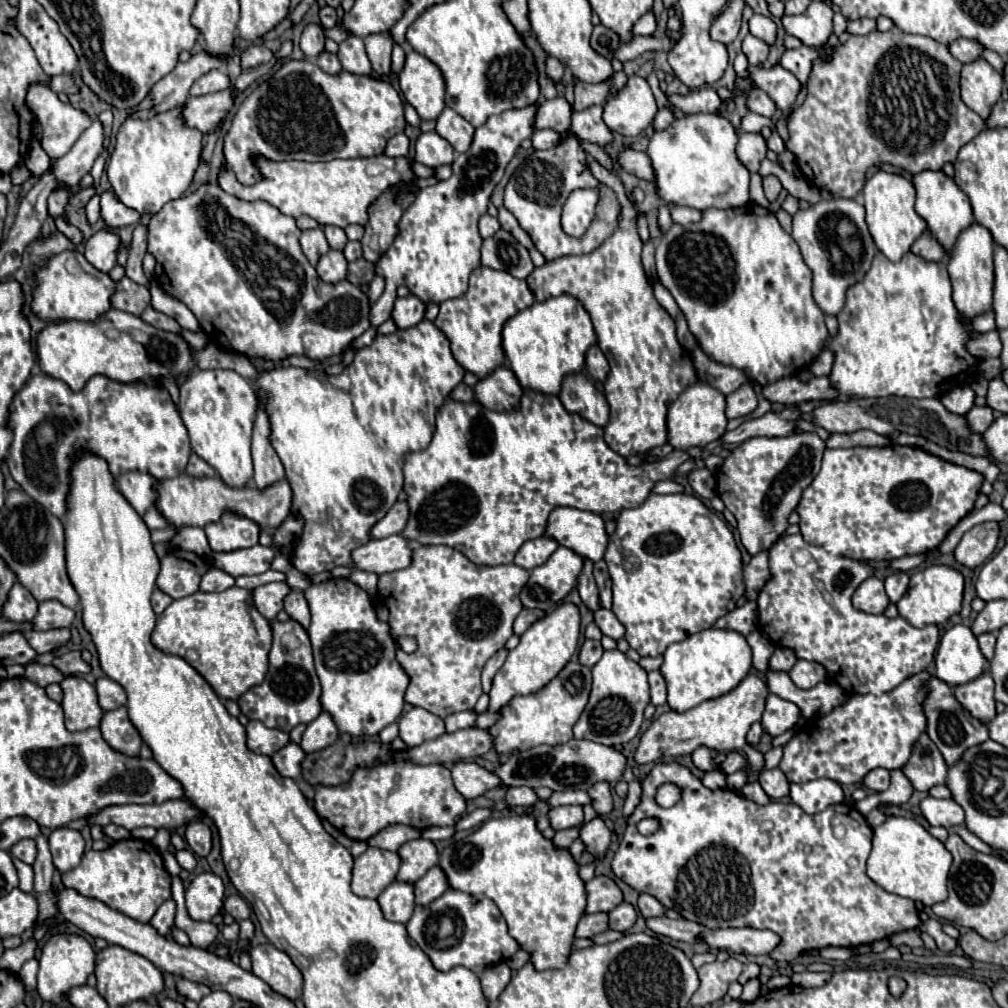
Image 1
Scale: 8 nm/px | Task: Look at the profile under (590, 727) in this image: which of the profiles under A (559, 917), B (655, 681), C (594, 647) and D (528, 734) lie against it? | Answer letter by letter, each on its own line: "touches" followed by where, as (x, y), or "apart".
A: apart
B: touches (648, 687)
C: touches (598, 659)
D: touches (585, 704)

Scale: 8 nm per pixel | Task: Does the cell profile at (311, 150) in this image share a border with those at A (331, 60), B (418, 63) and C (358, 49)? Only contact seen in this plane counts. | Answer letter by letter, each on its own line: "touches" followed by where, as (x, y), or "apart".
A: touches (325, 71)
B: touches (400, 95)
C: touches (355, 73)

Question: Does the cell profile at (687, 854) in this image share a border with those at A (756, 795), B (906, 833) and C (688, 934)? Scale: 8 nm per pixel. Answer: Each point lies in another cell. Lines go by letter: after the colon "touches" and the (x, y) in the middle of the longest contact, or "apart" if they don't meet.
A: touches (750, 799)
B: touches (875, 881)
C: touches (692, 921)

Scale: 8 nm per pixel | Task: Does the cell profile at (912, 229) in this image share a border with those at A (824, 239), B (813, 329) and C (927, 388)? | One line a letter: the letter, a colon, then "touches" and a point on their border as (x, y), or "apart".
A: touches (867, 224)
B: apart
C: touches (890, 259)

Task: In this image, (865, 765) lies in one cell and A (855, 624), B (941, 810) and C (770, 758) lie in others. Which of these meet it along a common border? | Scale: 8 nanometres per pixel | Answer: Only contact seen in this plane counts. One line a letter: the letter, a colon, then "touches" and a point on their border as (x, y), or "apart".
A: touches (888, 691)
B: apart
C: touches (781, 757)

